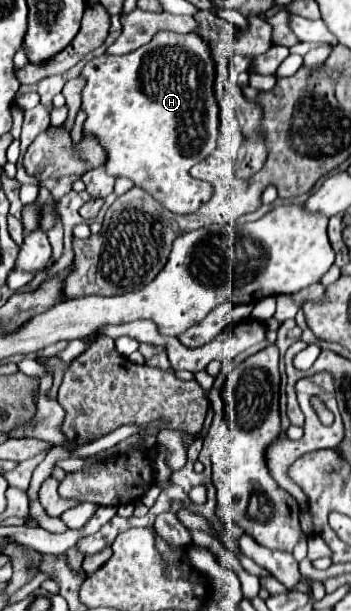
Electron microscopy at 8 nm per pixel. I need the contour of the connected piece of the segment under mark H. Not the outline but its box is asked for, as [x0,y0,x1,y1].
[80,31,220,213]

